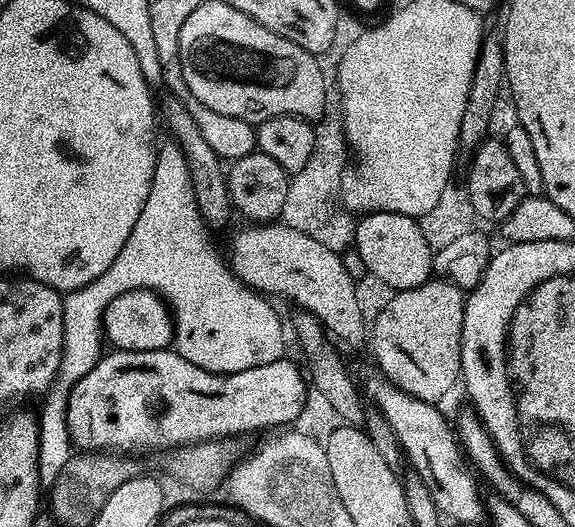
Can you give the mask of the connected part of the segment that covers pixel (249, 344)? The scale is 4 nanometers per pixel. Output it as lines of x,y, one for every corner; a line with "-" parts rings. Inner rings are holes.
171,141
161,142
156,153
156,164
154,165
154,177
150,185
150,193
146,197
146,205
142,205
142,213
138,213
138,221
134,221
134,229
130,229
130,237
126,237
126,245
122,245
122,253
118,253
118,257
114,257
114,261
110,265
110,269
106,269
106,273
102,273
102,277
98,277
94,281
90,281
90,285
80,287
77,291
69,291
63,296
64,304
62,305
62,357
60,358
60,374
57,379
52,382
50,390
43,396
44,408
38,411
38,422
40,424
40,440
38,441
38,473
40,474
41,488
51,488
52,482
58,477
58,473
62,473
62,469
66,465
66,461
70,461
74,454
74,444
68,438
68,394
72,392
72,385
80,380
81,375
85,375
90,369
94,369
94,365
100,360
102,348
100,343
105,342
104,338
104,310
106,305
110,305
110,301
114,301
116,295
126,293
130,289
150,289
158,295
163,295
164,302
168,304
174,316
174,350
182,357
186,357
186,361
190,361
194,365
198,365
207,371
213,371
219,375
229,375
230,373
238,373
242,369
254,369
258,365
270,365
270,361
278,361
284,354
284,327
280,324
280,315
271,307
269,300
261,295
259,291
252,290
247,283
243,283
237,275
232,274
232,268
227,262
220,260
218,252
212,248
212,243
208,240
209,232
206,230
204,218
200,215
198,205
194,201
194,189
192,188
192,178
190,177
190,169
186,163
186,157
182,153
182,149
177,143

